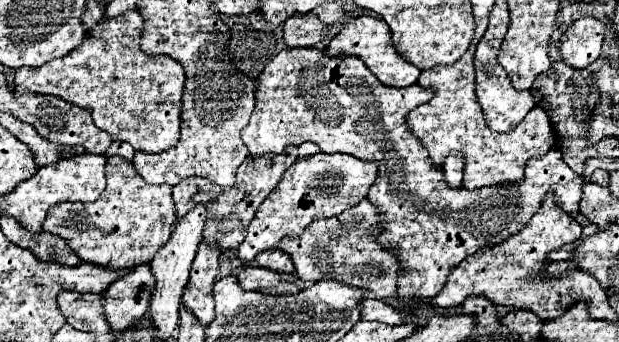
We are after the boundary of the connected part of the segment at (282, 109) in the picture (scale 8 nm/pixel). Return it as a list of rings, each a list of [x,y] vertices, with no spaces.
[[[285,48],[259,74],[255,88],[257,104],[249,124],[241,130],[241,140],[251,154],[281,154],[285,146],[315,142],[325,154],[343,152],[355,158],[373,160],[379,166],[379,176],[369,188],[367,198],[373,206],[381,208],[383,214],[381,222],[385,224],[385,232],[379,236],[379,242],[383,242],[381,246],[399,254],[405,266],[399,274],[397,290],[399,304],[403,306],[409,306],[409,302],[421,302],[421,298],[433,298],[445,286],[447,276],[455,266],[459,266],[461,260],[487,246],[507,240],[511,234],[517,234],[523,224],[527,224],[539,210],[545,194],[553,192],[557,206],[571,214],[571,218],[575,218],[579,212],[581,188],[585,182],[583,176],[573,174],[573,170],[567,168],[559,150],[549,150],[539,158],[531,158],[525,166],[523,180],[519,182],[485,186],[473,192],[465,188],[449,188],[443,182],[441,166],[433,166],[428,151],[419,144],[419,138],[415,138],[405,126],[405,116],[419,104],[429,102],[435,92],[419,84],[407,88],[383,86],[359,58],[329,58],[317,48]]]

